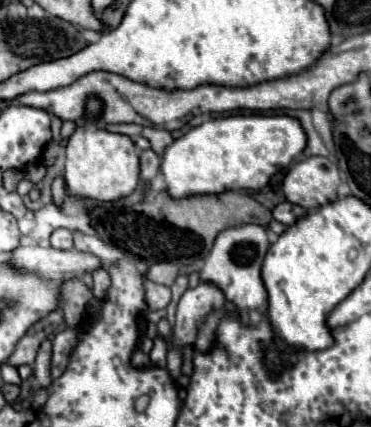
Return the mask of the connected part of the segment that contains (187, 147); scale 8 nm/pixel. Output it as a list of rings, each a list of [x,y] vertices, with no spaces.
[[[233,115],[211,119],[175,139],[161,157],[161,175],[171,199],[219,195],[229,189],[263,189],[269,179],[289,167],[307,145],[299,121],[287,115]]]

